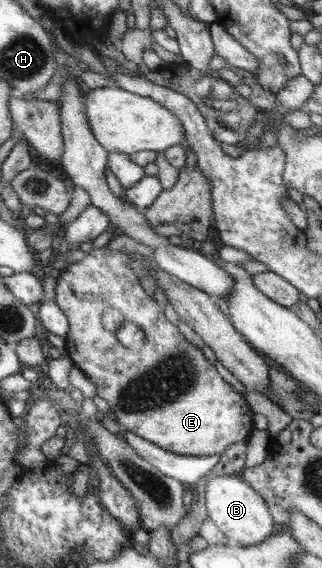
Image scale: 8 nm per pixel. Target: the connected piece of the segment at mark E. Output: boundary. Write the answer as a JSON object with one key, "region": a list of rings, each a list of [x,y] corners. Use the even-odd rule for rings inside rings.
{"region":[[[108,246],[93,249],[58,276],[55,303],[66,313],[69,322],[66,356],[95,384],[97,394],[107,400],[109,414],[118,423],[166,452],[178,456],[214,456],[222,454],[232,443],[246,442],[255,428],[255,413],[245,395],[224,381],[202,350],[186,341],[178,327],[166,319],[156,299],[143,290],[140,279],[134,275],[130,257],[127,252],[109,250]],[[127,320],[145,332],[142,344],[126,348],[118,342],[115,332]]]}

